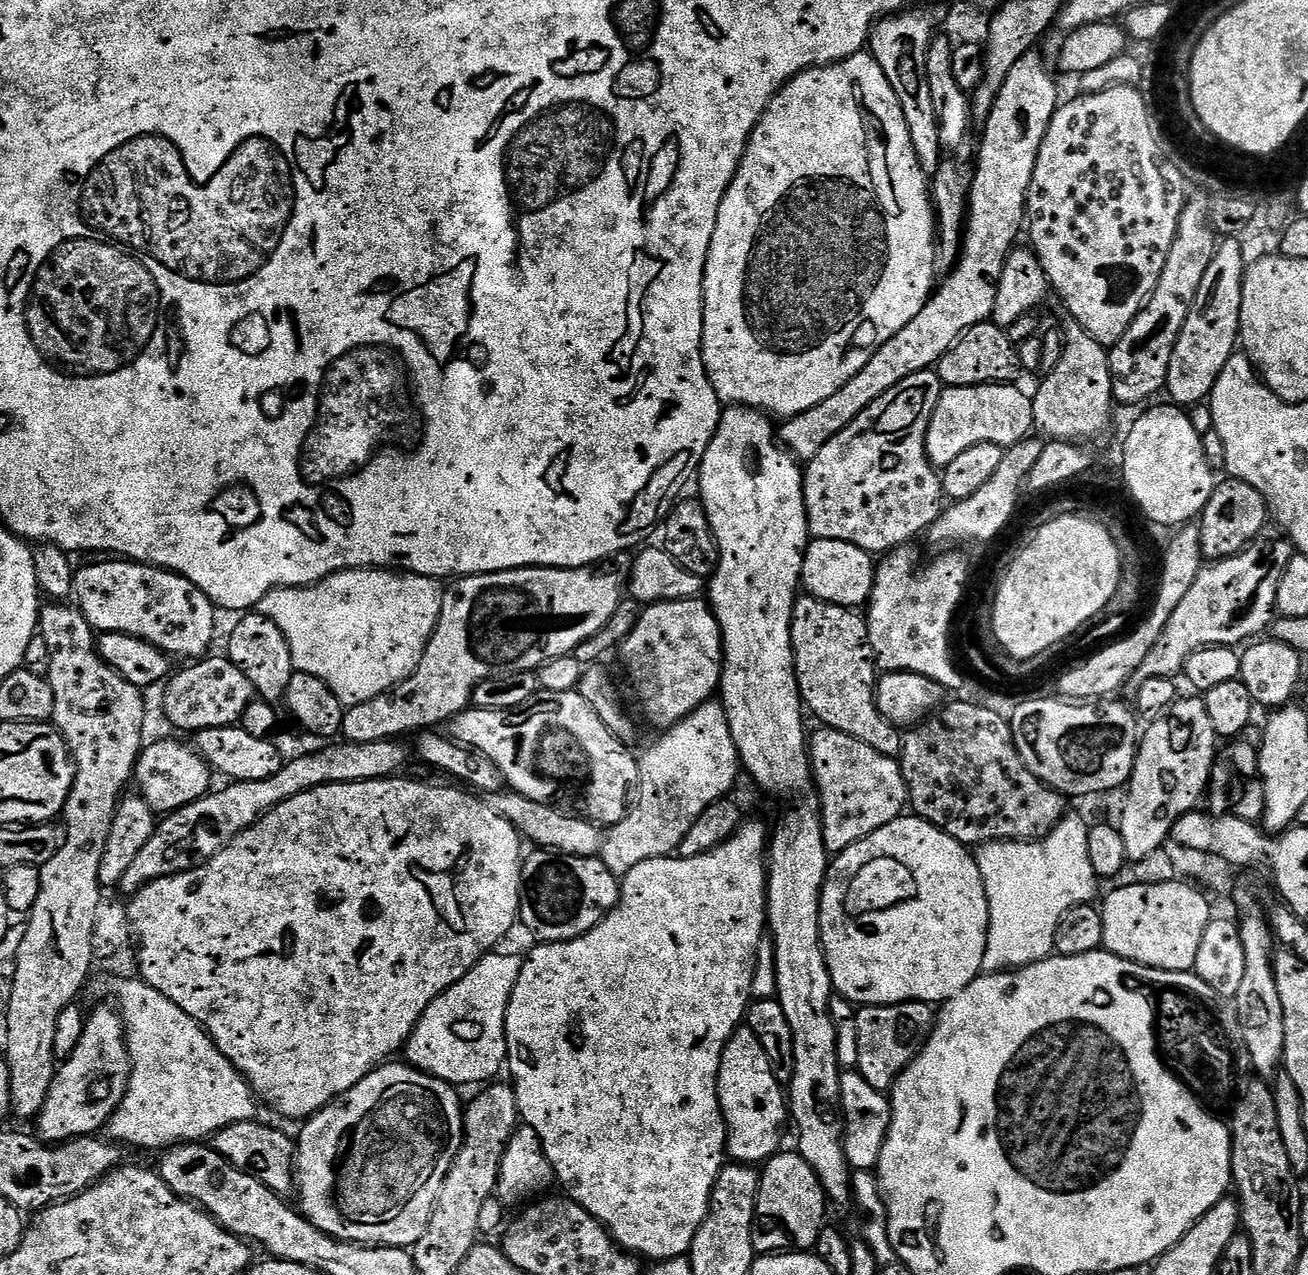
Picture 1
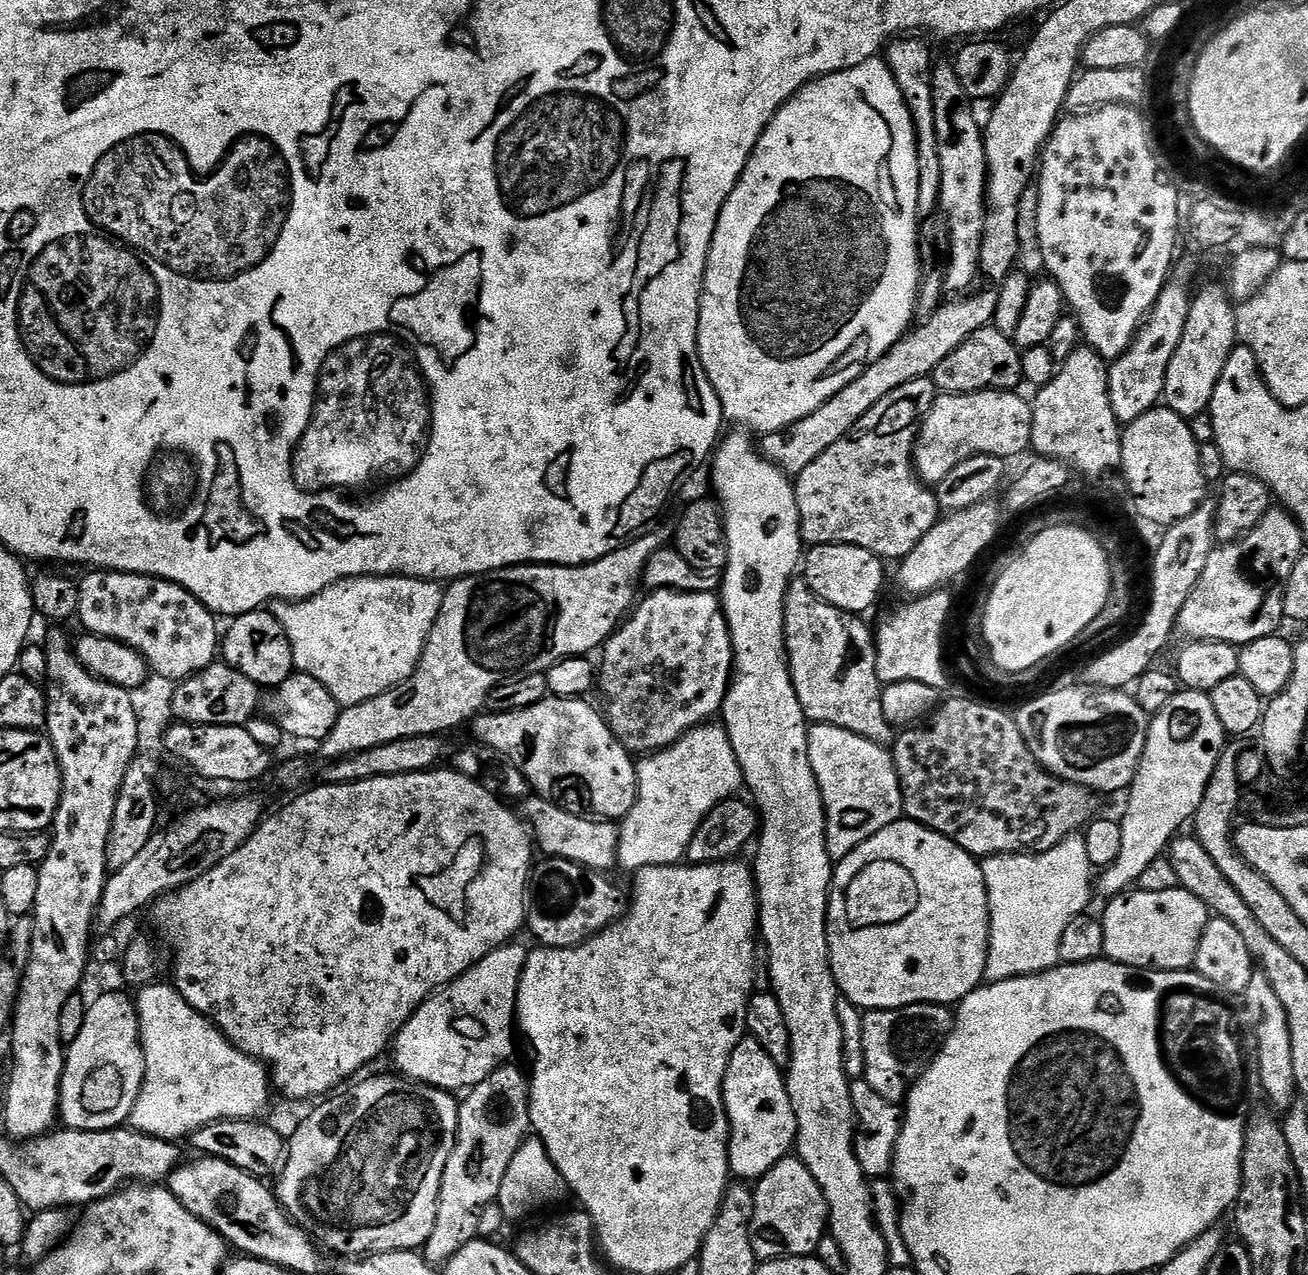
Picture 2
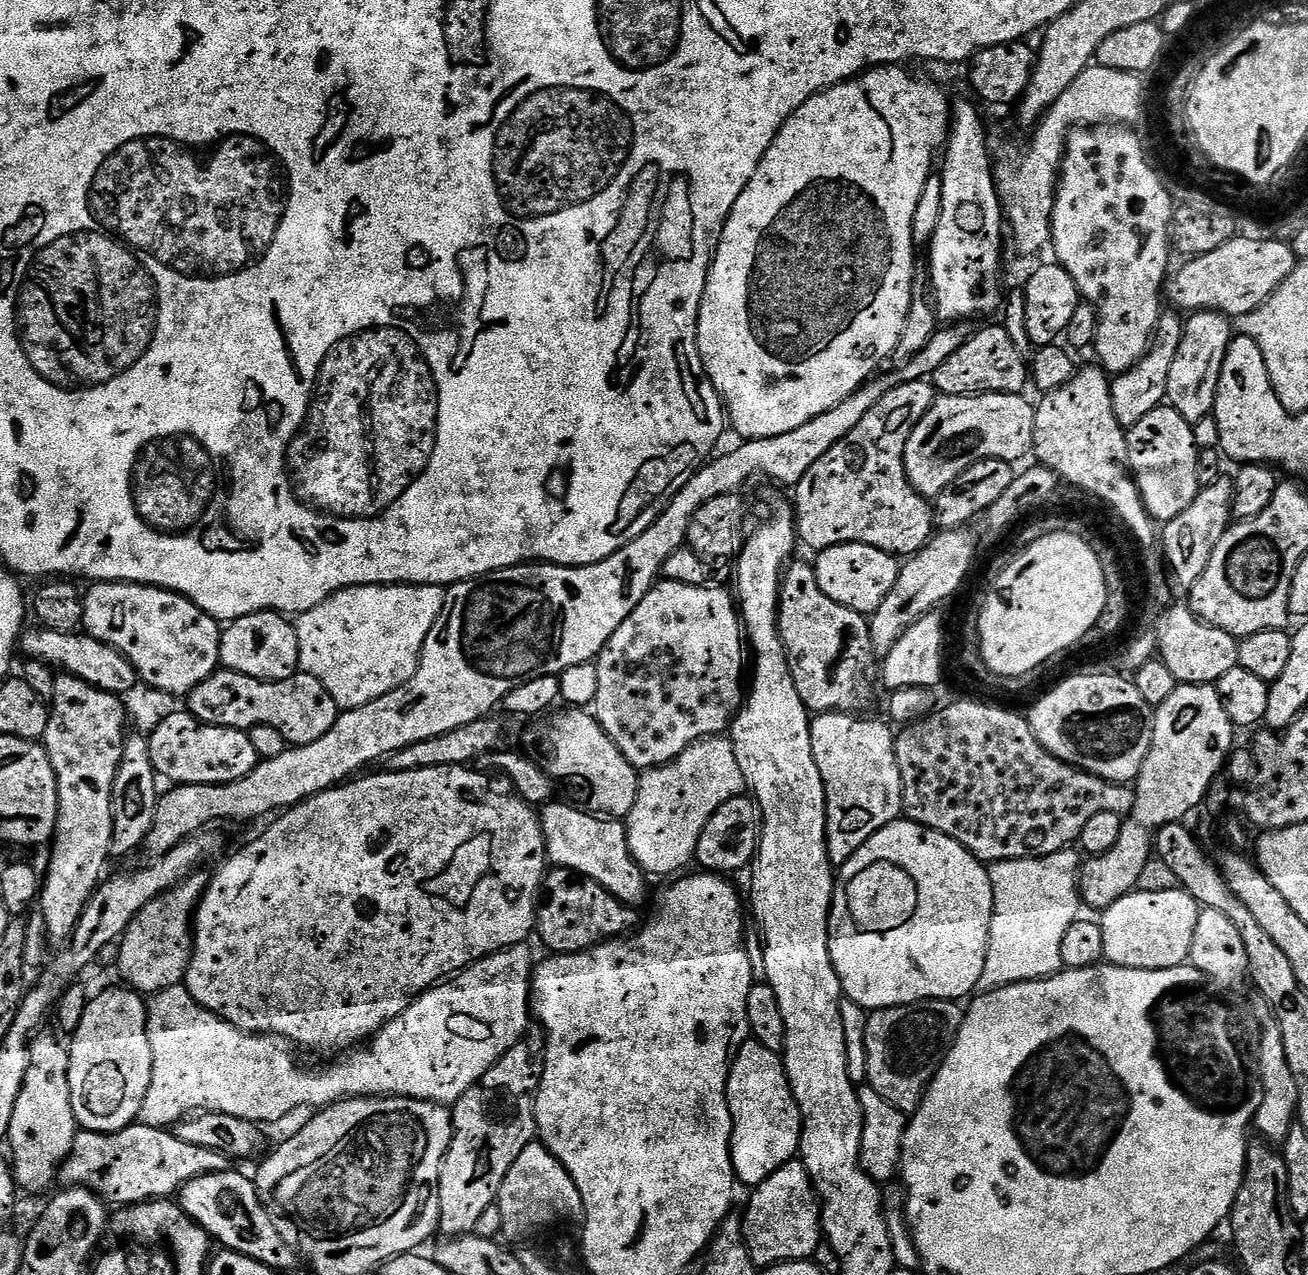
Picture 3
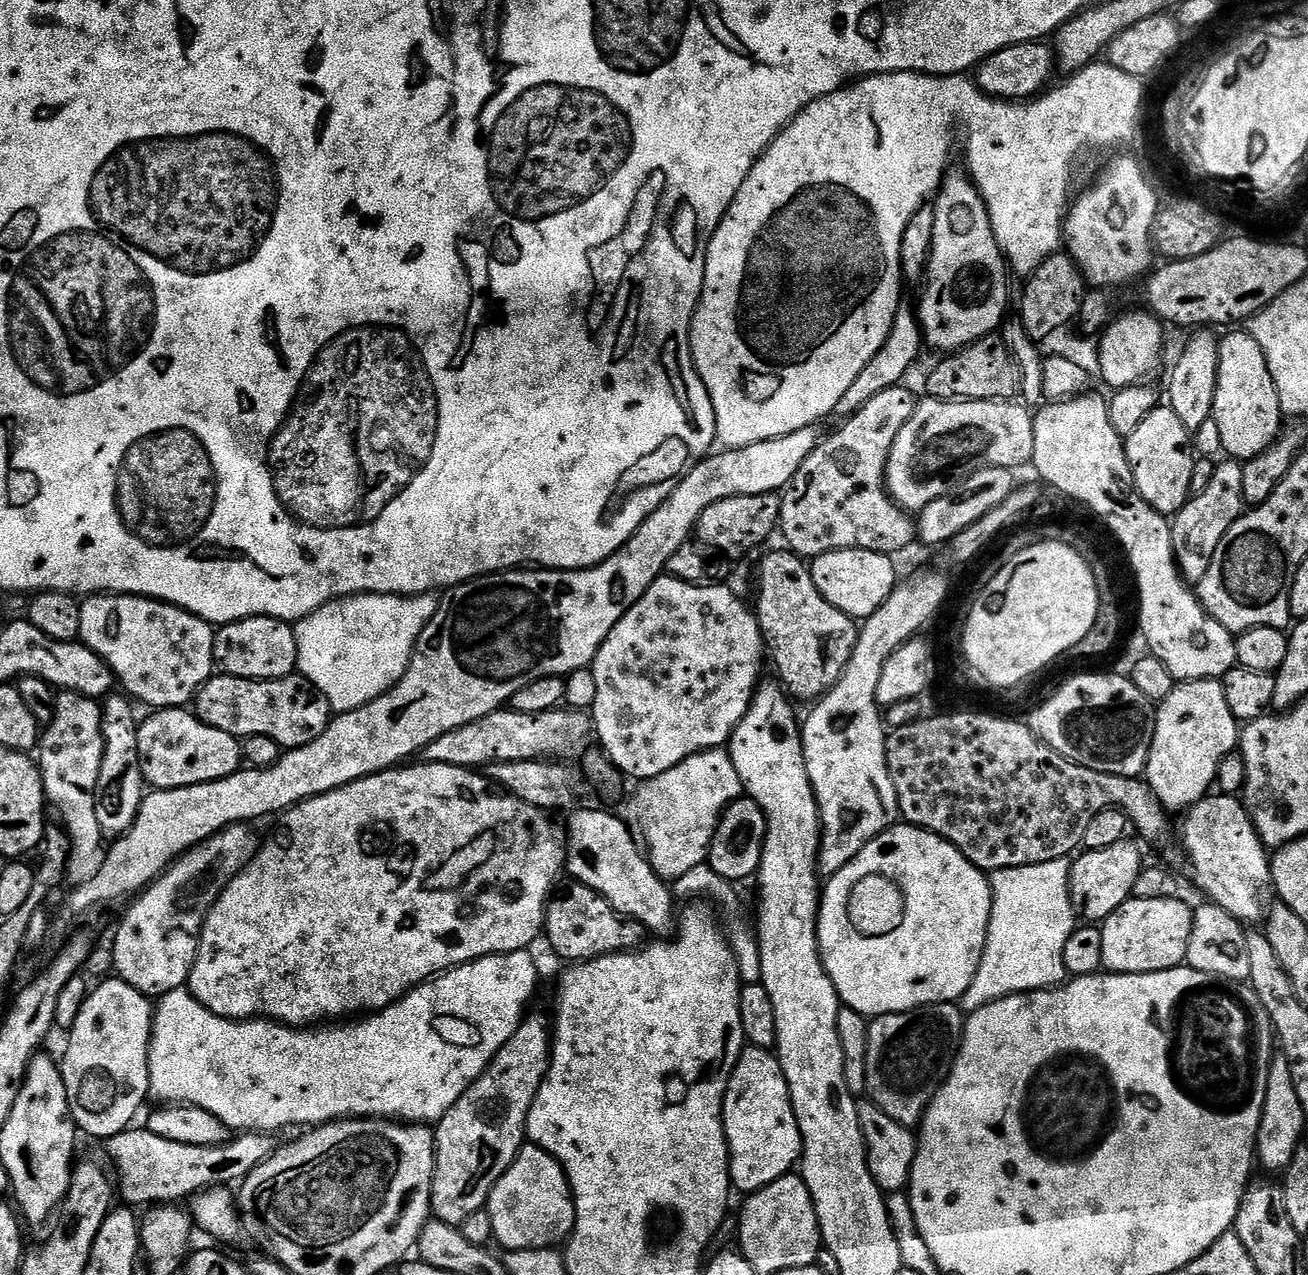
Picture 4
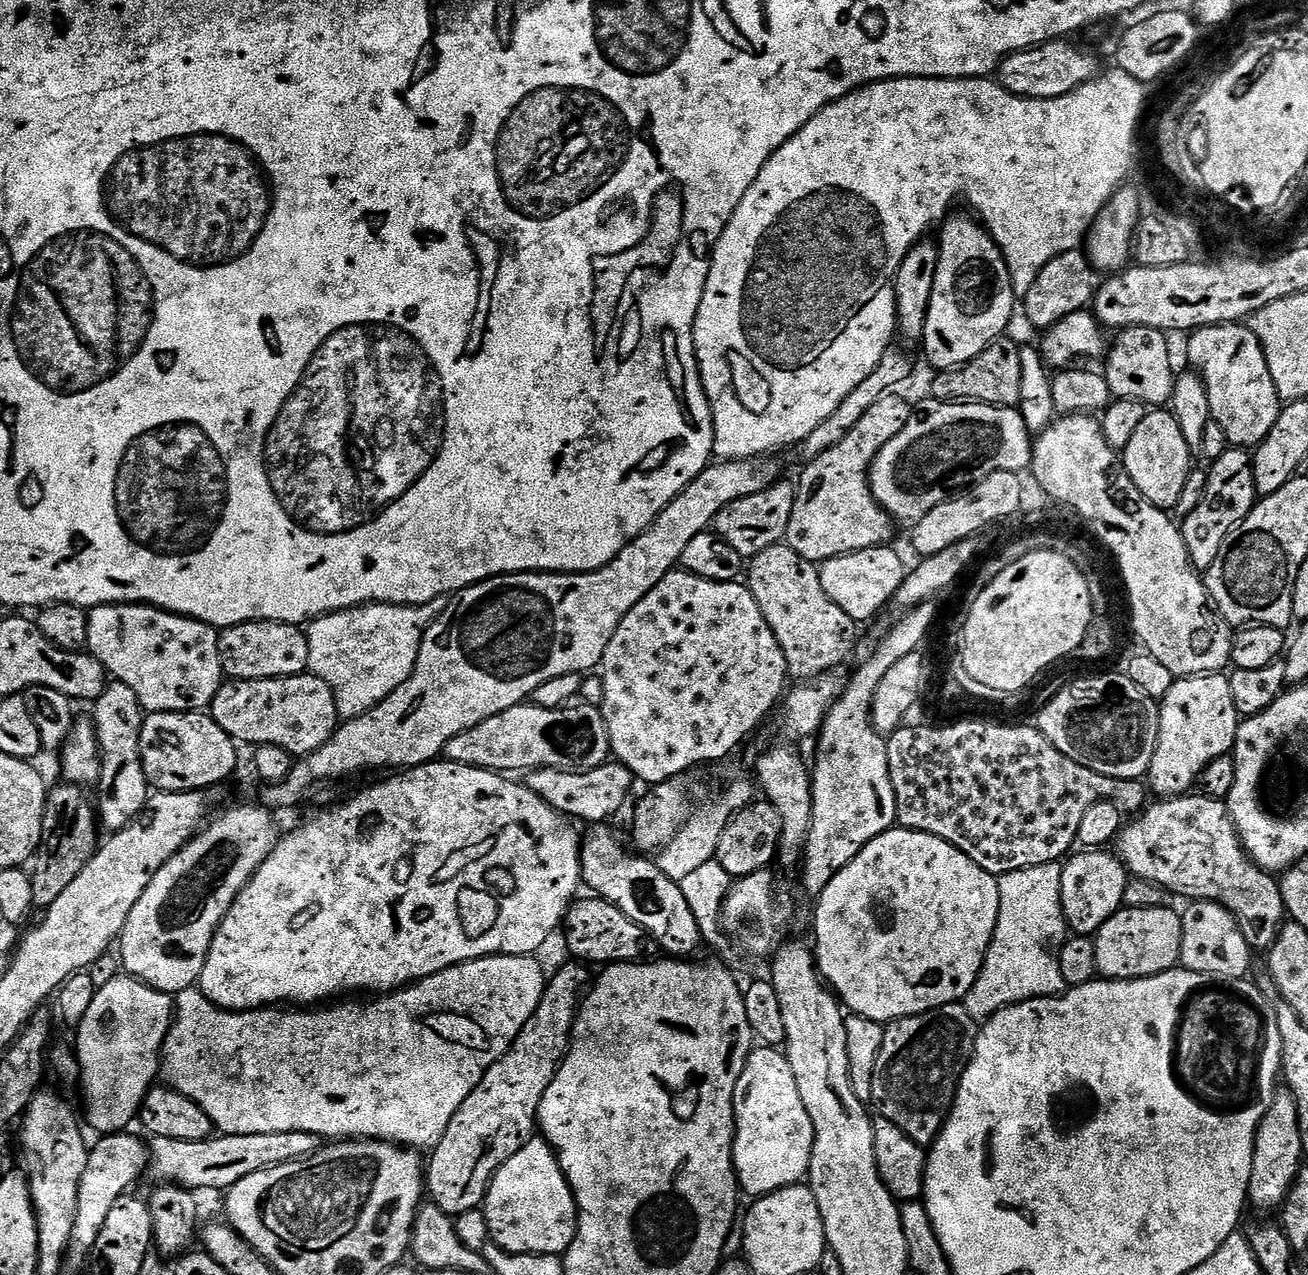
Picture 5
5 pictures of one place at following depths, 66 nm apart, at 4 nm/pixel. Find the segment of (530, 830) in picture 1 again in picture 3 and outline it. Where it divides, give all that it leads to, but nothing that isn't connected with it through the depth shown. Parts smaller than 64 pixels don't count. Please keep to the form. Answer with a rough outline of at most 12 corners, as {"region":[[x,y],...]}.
{"region":[[571,802],[538,812],[547,863],[640,906],[627,827]]}

